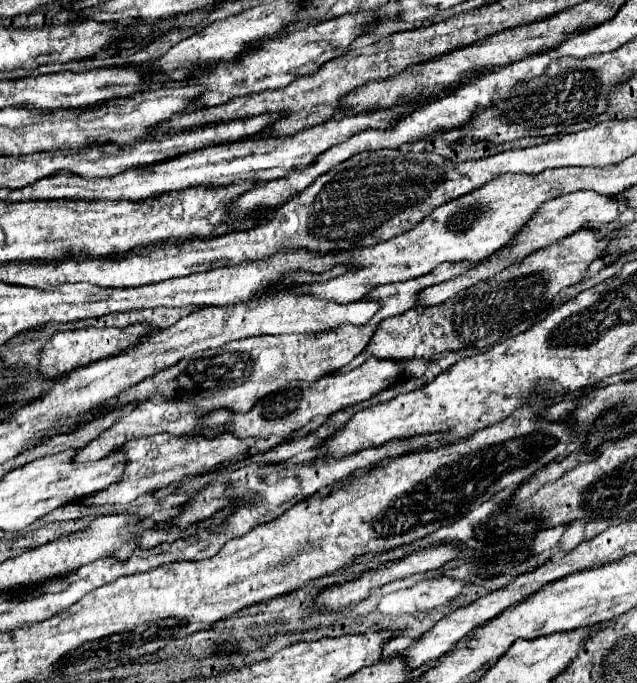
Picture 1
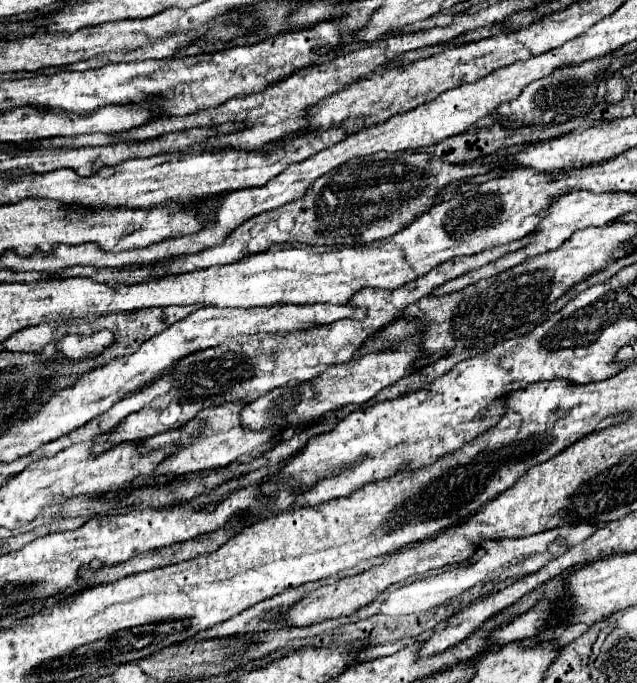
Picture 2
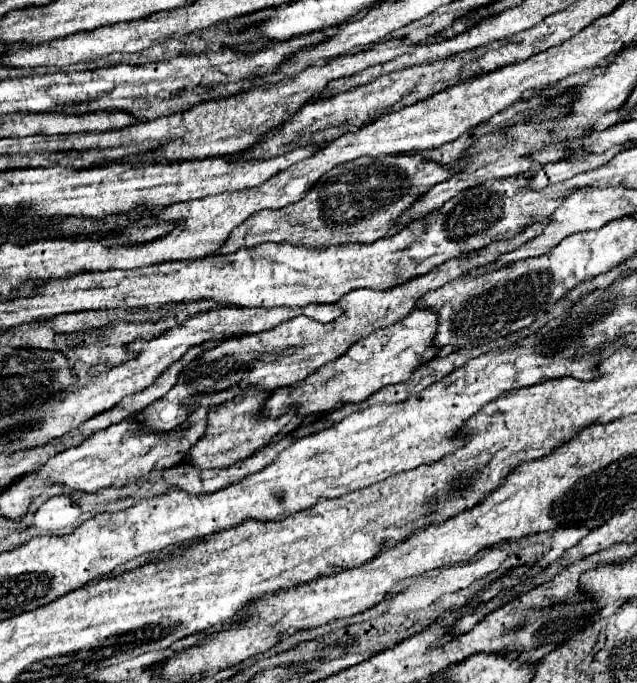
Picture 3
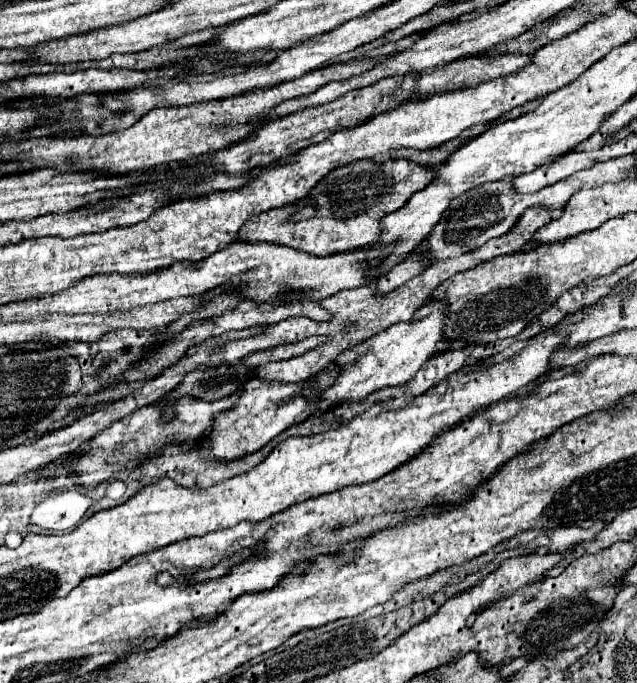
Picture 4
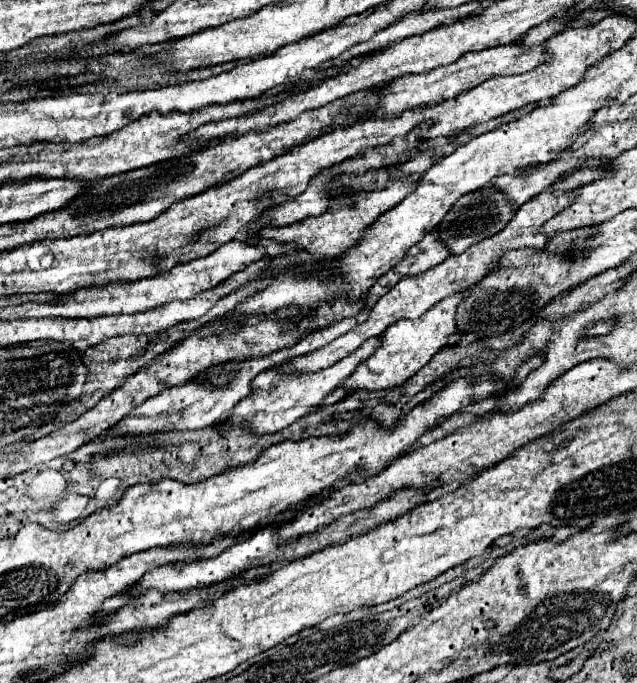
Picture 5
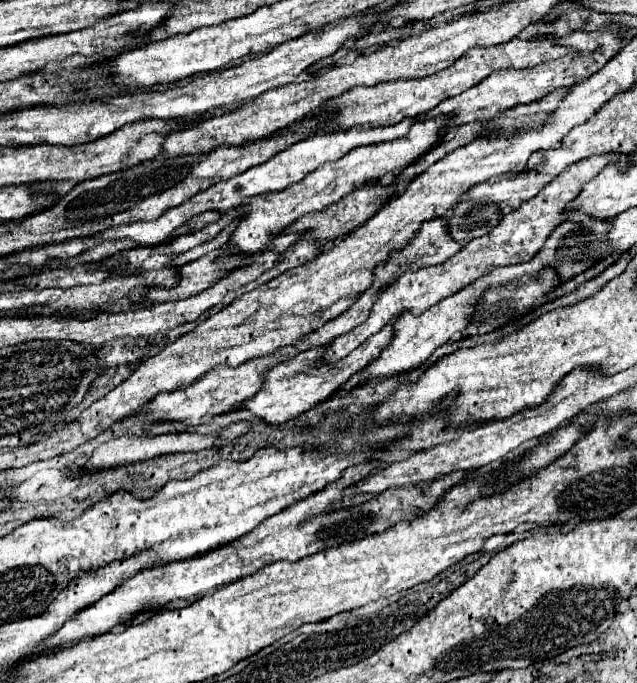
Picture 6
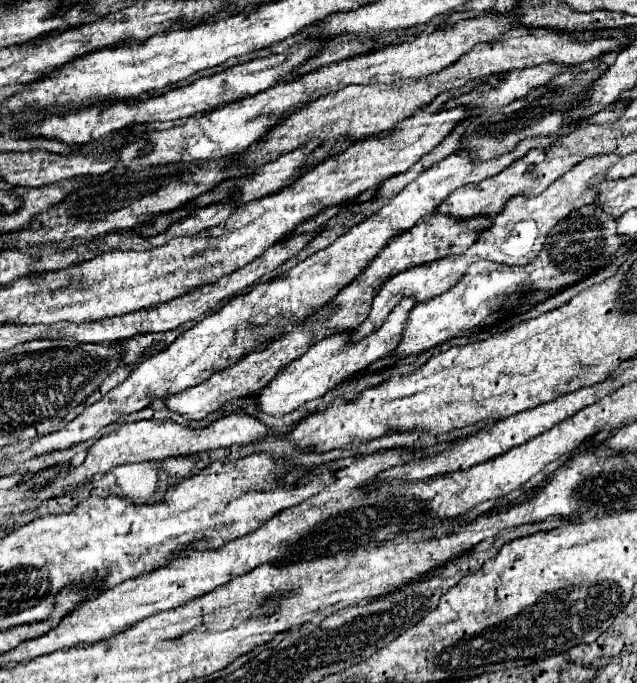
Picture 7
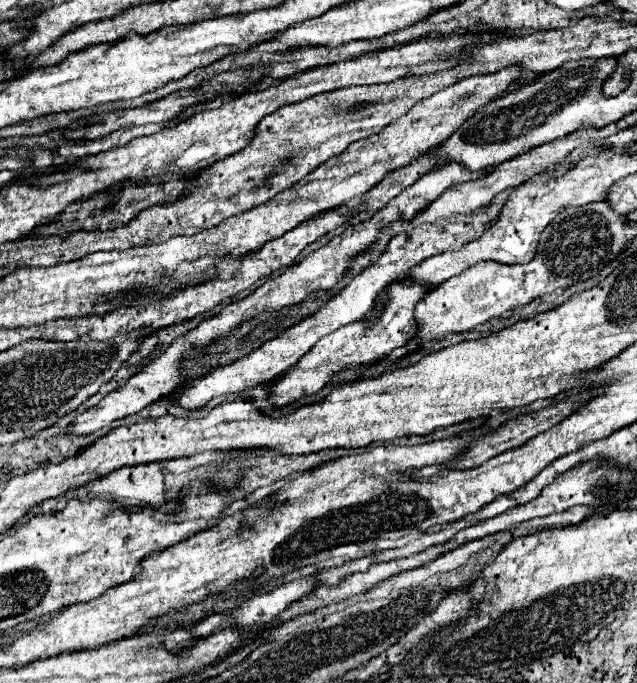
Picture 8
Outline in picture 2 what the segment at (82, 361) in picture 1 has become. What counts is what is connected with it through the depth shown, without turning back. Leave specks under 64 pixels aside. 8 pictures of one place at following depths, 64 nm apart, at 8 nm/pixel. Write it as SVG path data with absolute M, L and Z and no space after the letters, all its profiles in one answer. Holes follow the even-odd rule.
M108 330L94 332L92 336L80 338L80 336L64 336L58 344L58 350L70 358L70 360L80 360L84 356L94 356L108 348L112 344L112 334Z

